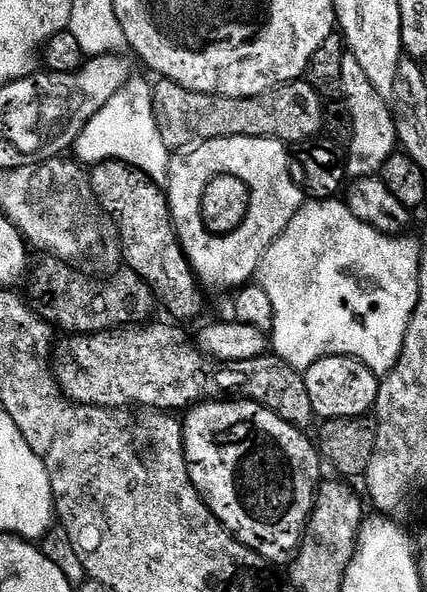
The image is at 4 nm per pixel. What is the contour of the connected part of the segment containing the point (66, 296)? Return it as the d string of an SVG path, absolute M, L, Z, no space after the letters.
M46 255L30 275L27 301L34 311L45 322L56 329L65 330L71 336L79 334L97 334L101 330L125 328L146 323L153 308L157 306L157 297L152 287L134 272L123 266L116 271L100 288L99 292L85 300L85 292L81 289L83 276L65 261Z

